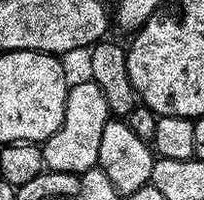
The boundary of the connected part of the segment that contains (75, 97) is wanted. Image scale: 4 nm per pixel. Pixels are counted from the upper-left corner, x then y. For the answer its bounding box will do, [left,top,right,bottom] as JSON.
[42,81,110,174]

